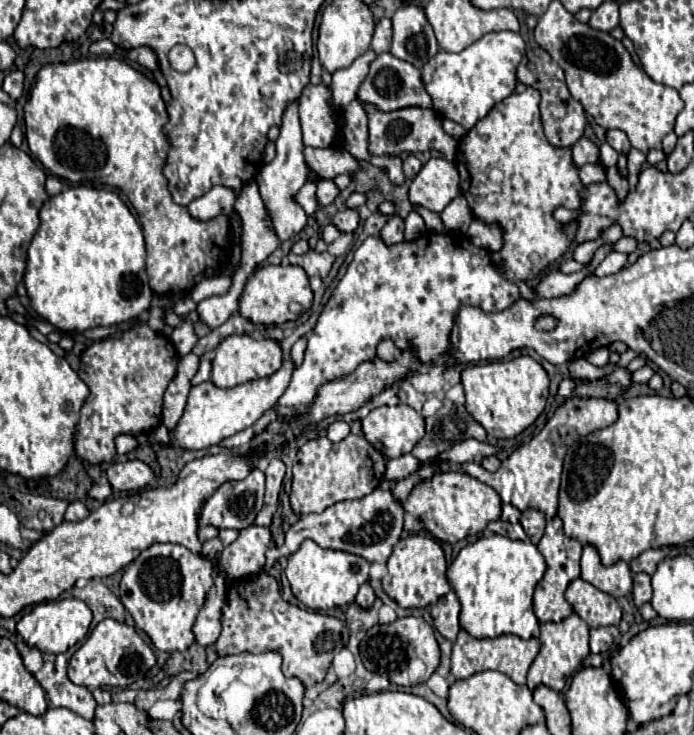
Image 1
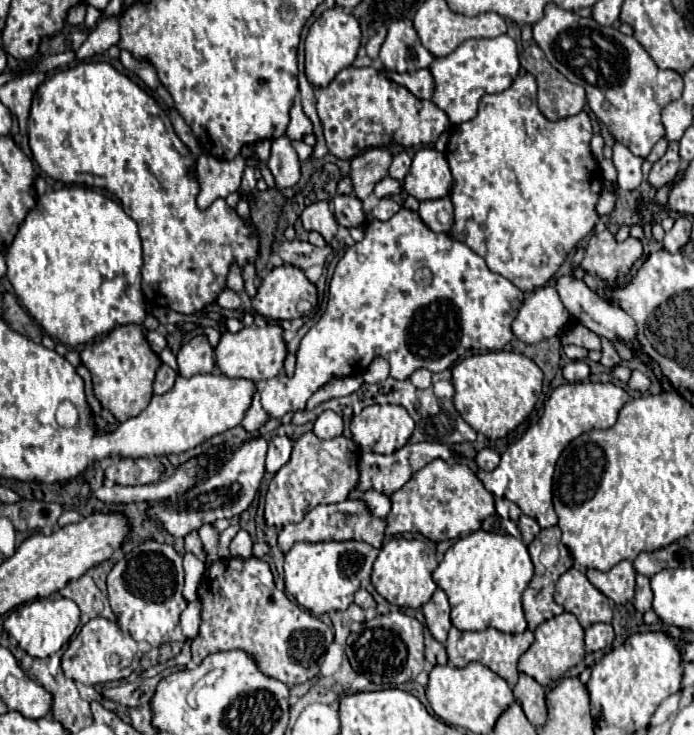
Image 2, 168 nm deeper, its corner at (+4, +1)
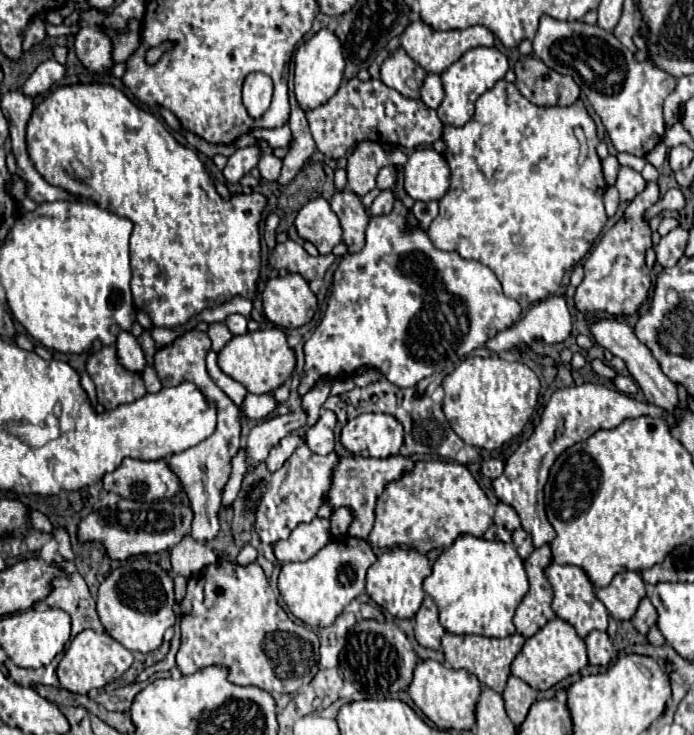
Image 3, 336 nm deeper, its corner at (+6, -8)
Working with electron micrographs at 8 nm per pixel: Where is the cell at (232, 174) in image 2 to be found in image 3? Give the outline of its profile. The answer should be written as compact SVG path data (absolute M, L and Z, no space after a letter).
M245 147L245 149L237 149L229 161L227 167L223 169L223 177L227 183L237 185L241 181L241 177L245 177L259 161L259 149L257 147Z

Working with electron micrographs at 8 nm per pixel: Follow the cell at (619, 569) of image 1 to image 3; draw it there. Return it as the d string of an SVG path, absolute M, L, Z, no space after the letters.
M621 571L607 587L595 587L595 595L605 603L613 619L627 621L635 615L639 601L645 597L645 583L639 573Z

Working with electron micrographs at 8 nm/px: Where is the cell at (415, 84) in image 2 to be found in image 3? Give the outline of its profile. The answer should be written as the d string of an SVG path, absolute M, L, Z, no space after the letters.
M427 73L423 85L421 85L421 101L431 107L431 109L437 109L439 103L443 101L445 93L443 93L443 87L441 87L441 79L439 75L435 73Z

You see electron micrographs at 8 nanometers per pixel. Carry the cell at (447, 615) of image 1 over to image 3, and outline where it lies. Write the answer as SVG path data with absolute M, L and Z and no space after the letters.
M425 597L421 609L415 615L415 639L427 649L441 649L441 637L445 627L439 623L439 611L431 597Z

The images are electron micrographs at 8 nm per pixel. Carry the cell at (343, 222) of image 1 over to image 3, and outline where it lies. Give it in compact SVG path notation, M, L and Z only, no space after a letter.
M343 189L343 191L335 193L329 203L341 221L343 241L347 243L349 253L361 251L363 243L365 243L365 229L369 223L369 215L367 215L361 199L351 189Z

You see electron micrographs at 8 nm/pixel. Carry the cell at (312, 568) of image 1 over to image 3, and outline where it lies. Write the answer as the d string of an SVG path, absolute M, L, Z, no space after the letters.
M333 539L315 557L303 563L283 563L279 573L279 591L289 611L311 627L331 625L341 611L365 591L365 573L375 563L375 553L365 539Z

